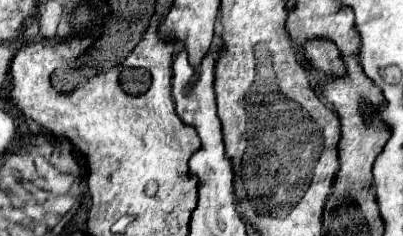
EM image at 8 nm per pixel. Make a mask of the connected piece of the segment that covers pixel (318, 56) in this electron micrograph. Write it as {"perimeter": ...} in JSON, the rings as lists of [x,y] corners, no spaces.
{"perimeter":[[[308,41],[304,47],[304,53],[308,55],[312,67],[318,71],[326,71],[328,75],[342,75],[344,73],[344,61],[340,59],[340,51],[330,41]]]}

